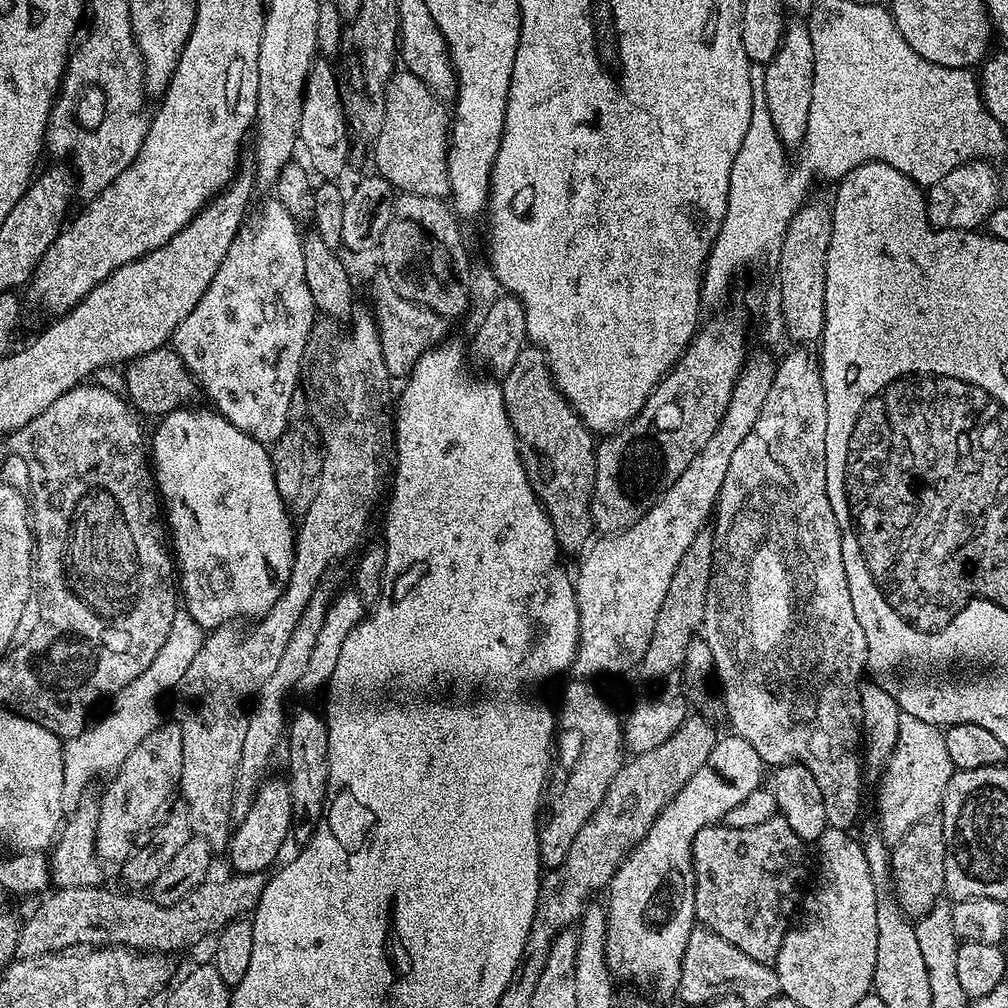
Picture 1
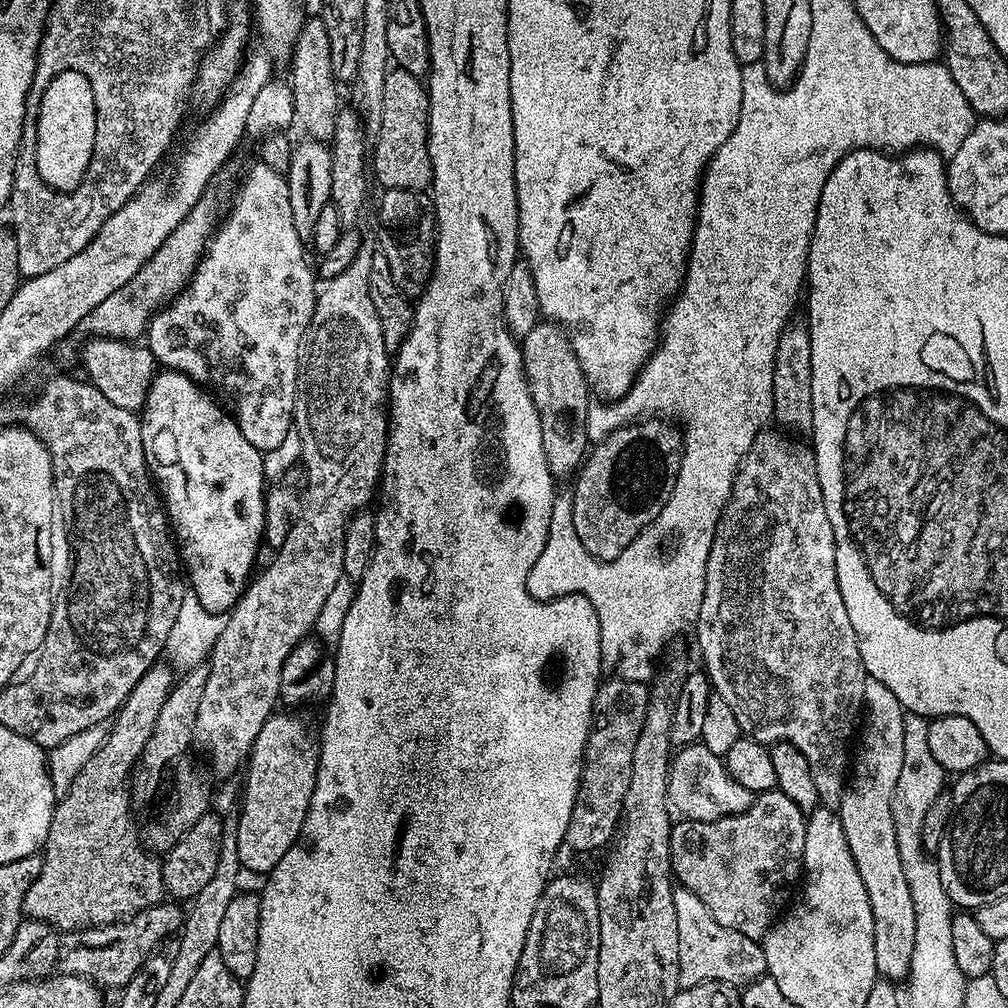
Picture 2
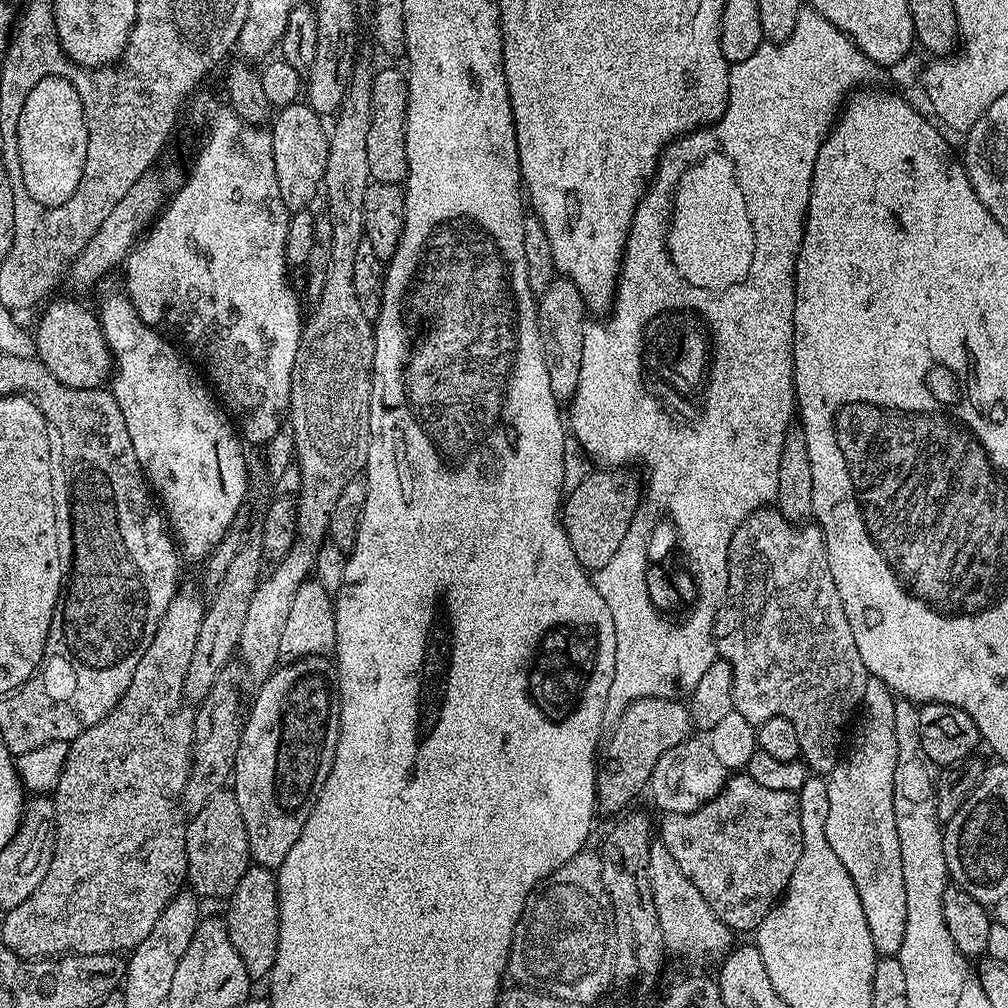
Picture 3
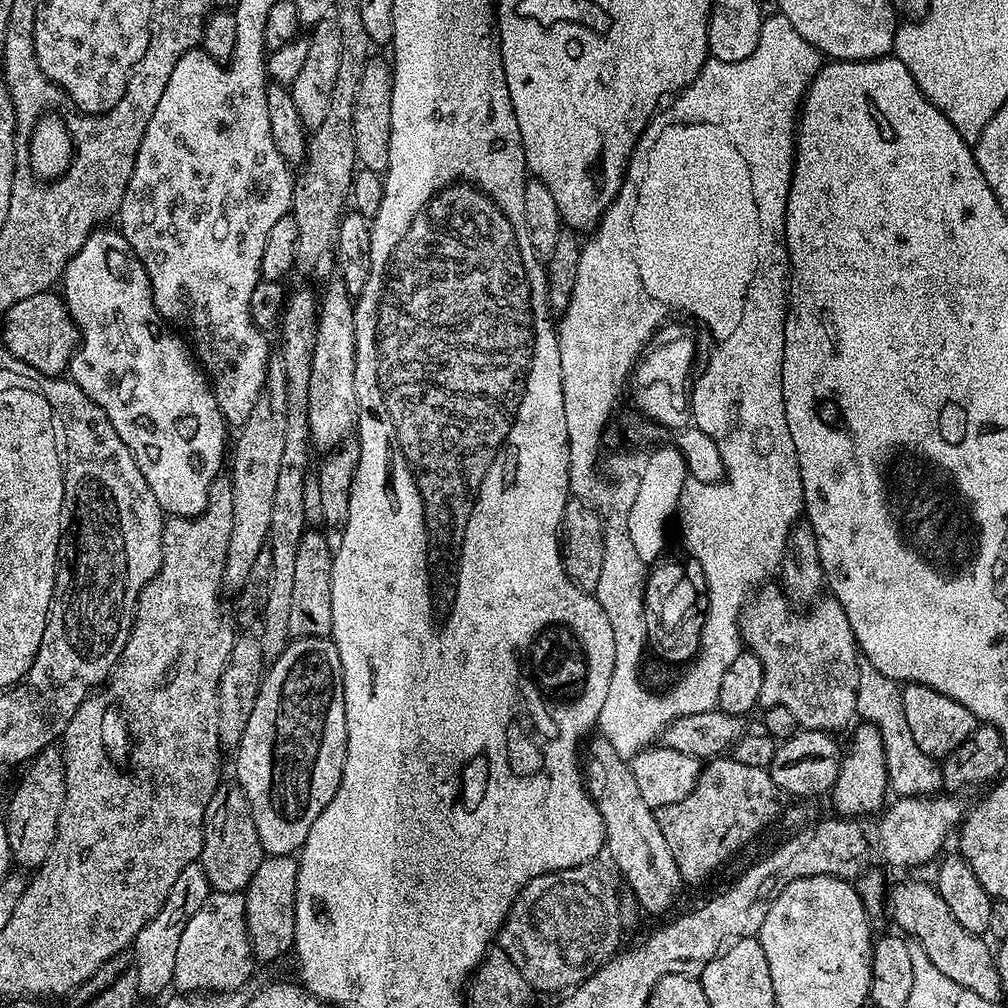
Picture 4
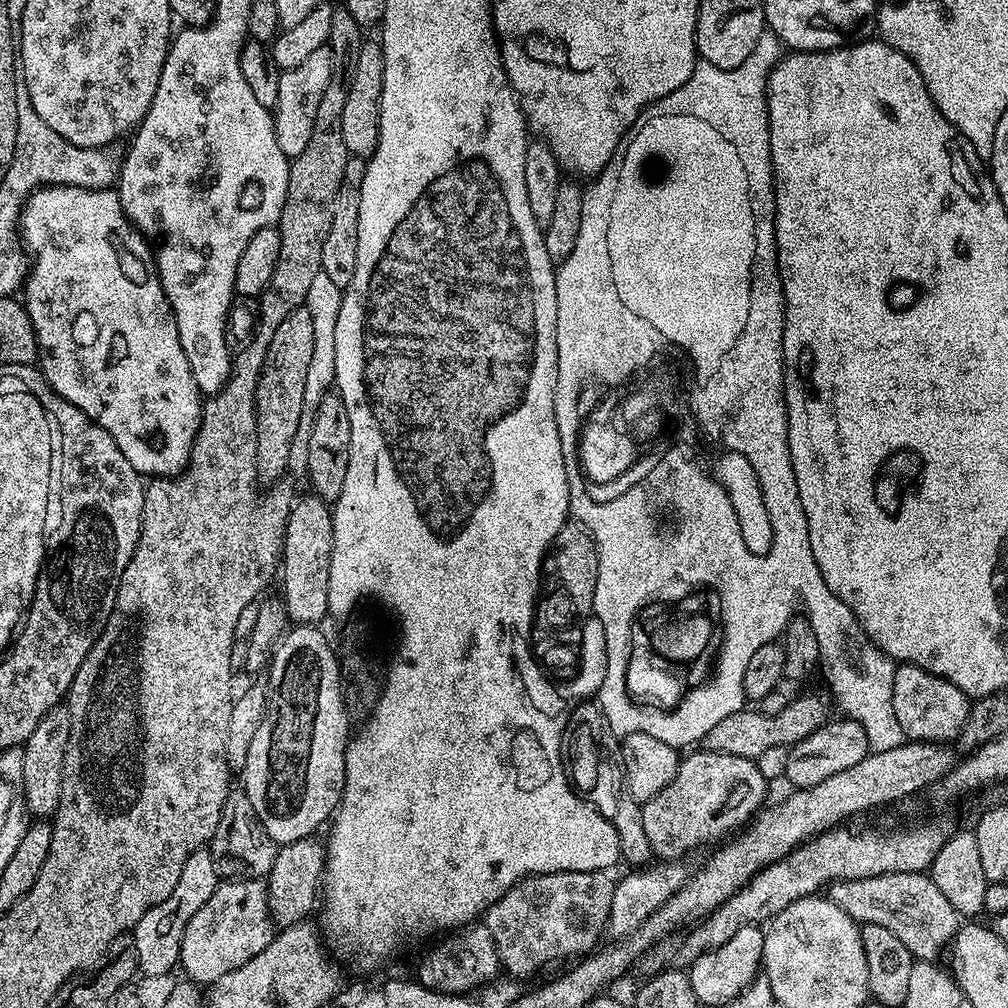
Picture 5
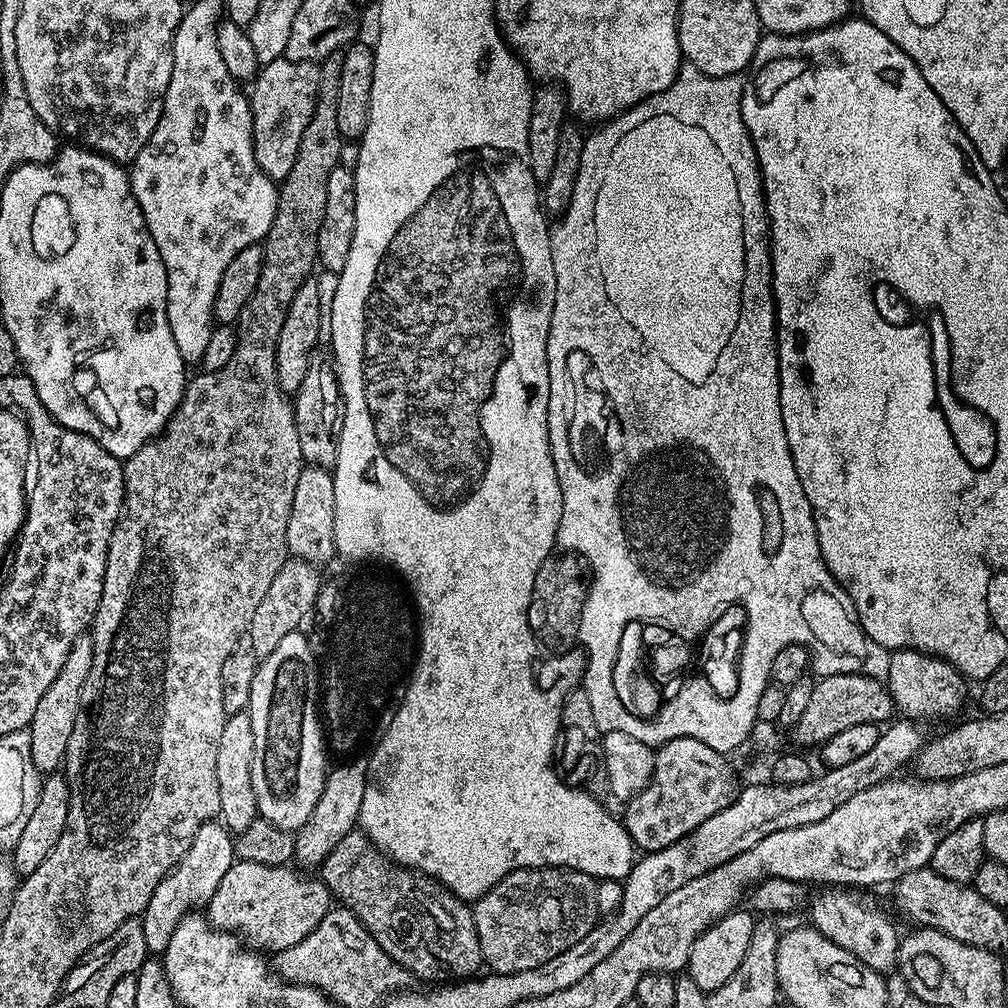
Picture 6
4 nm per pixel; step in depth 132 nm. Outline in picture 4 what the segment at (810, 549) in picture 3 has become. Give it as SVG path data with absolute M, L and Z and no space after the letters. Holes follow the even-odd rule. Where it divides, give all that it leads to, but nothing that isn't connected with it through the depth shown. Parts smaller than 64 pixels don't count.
M764 586L759 589L745 604L744 609L740 611L740 638L746 645L747 651L753 652L762 662L762 694L760 695L760 704L764 708L773 708L774 706L786 706L786 710L790 710L790 714L794 714L797 725L801 729L811 730L813 732L831 732L839 733L839 728L844 728L848 723L853 723L856 716L856 691L860 688L860 670L862 667L862 657L856 647L856 639L850 630L850 622L846 618L846 610L842 610L842 606L831 594L824 594L817 599L816 603L807 609L808 612L803 616L803 611L797 610L793 605L789 604L785 598L783 591L779 587L768 588Z

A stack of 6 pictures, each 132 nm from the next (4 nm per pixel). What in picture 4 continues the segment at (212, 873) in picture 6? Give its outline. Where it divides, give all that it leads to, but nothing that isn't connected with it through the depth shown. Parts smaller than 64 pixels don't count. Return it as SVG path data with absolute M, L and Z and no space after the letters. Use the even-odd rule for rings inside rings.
M199 862L186 866L186 870L178 874L178 882L170 886L170 894L166 898L163 910L146 926L142 926L142 930L136 935L134 955L138 970L138 993L141 997L160 998L173 987L174 958L178 958L178 938L182 930L186 930L186 922L190 922L190 918L198 911L198 906L206 902L209 891L208 879Z

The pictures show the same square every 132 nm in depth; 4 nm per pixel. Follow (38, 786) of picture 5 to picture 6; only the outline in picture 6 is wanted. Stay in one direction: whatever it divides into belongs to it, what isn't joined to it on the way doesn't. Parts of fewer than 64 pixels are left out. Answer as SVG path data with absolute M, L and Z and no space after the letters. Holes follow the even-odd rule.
M81 634L74 638L70 652L66 654L66 662L62 662L62 670L58 670L58 678L50 682L50 690L42 694L42 702L38 702L38 710L34 710L32 723L28 725L28 741L30 742L30 759L41 774L52 774L64 760L68 752L68 743L76 732L76 715L80 712L80 692L87 689L90 678L90 666L94 658L94 646L91 635Z

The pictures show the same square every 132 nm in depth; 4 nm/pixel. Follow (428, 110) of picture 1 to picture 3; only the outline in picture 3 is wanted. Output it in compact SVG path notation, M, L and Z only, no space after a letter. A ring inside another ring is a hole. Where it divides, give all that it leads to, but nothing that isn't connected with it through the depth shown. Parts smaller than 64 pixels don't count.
M384 68L372 77L372 113L370 114L370 134L366 134L366 159L370 161L370 174L377 184L403 185L408 179L408 159L406 158L406 110L408 109L408 78L396 68Z

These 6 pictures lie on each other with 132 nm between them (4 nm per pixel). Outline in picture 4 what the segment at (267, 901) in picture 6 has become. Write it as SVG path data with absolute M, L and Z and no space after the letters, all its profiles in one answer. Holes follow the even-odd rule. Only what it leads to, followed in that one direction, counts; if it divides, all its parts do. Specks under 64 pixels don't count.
M209 891L206 902L198 906L198 911L186 922L186 930L178 938L178 958L174 958L174 988L180 994L196 994L201 990L209 993L239 992L252 976L254 957L250 938L246 930L246 906L238 892Z

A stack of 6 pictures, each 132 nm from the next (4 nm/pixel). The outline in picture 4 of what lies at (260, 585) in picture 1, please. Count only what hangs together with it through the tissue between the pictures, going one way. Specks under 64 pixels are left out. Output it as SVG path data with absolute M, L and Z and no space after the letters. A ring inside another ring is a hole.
M97 230L91 236L88 236L82 250L78 250L78 254L74 254L72 261L64 267L62 277L64 304L68 307L68 312L72 315L72 321L75 322L76 328L80 332L80 343L75 354L72 355L71 362L68 363L70 379L91 400L98 402L98 406L102 406L102 410L106 414L106 418L110 418L114 430L118 430L118 438L122 438L122 442L126 442L134 462L138 462L138 470L142 470L142 478L146 478L146 486L150 486L150 490L154 490L154 498L158 498L160 509L169 517L197 516L204 512L204 508L208 504L208 495L212 489L212 484L221 475L220 467L223 464L225 467L226 464L226 448L224 452L226 421L224 415L220 413L216 396L212 393L212 385L208 383L207 375L202 371L195 355L190 351L189 345L165 321L161 320L152 301L150 278L146 274L142 262L136 257L134 250L128 245L126 238L119 231L104 231L108 230Z

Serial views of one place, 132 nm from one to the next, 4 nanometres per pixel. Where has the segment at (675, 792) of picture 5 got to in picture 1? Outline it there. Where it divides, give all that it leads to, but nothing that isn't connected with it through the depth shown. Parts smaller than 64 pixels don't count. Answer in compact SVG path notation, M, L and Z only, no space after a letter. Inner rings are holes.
M779 814L766 822L758 822L758 826L729 828L723 823L718 823L710 828L698 830L692 843L697 921L726 942L730 942L730 946L738 946L742 954L750 954L754 962L775 965L784 935L790 927L788 919L795 908L797 911L805 891L804 883L807 880L809 883L810 880L808 852L804 848L807 848L805 841L800 840L798 834L794 834L794 830L790 830L790 822L786 822L786 818Z

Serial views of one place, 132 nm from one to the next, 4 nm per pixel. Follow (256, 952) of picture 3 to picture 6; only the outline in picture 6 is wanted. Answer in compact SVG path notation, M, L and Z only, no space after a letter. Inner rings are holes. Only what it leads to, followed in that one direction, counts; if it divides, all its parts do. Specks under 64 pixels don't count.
M364 758L352 760L349 764L334 769L333 772L331 769L325 775L322 794L318 798L318 806L314 806L314 814L310 814L310 818L306 818L304 825L294 833L296 842L294 860L297 865L319 866L326 858L326 854L330 854L330 850L334 850L334 846L338 846L338 842L342 842L346 834L354 831L362 810L362 794L366 794L367 777L368 762Z

